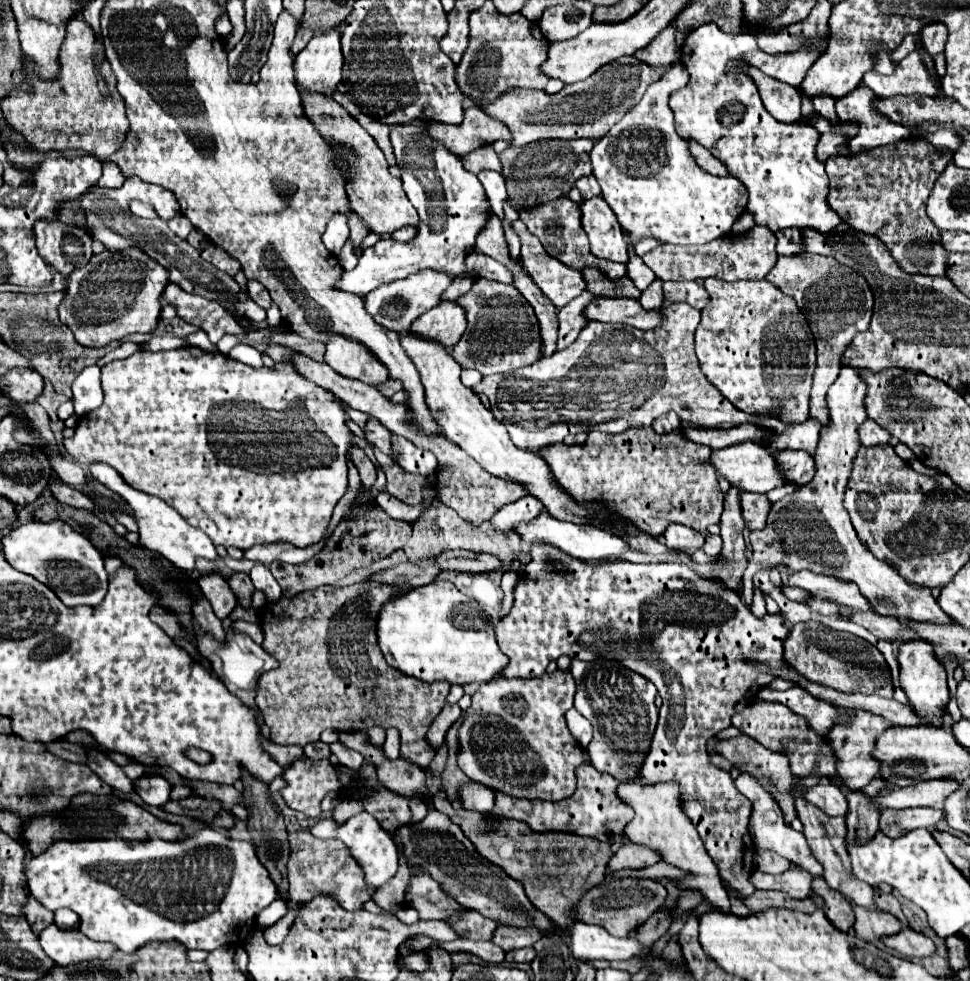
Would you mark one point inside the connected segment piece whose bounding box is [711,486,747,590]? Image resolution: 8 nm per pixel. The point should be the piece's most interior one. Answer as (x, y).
(729, 569)

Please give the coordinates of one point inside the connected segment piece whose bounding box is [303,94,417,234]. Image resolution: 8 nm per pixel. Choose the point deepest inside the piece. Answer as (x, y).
(378, 197)

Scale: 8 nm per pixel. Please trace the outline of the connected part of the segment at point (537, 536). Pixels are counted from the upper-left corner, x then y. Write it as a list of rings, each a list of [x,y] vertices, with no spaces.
[[[543,512],[539,518],[531,520],[529,524],[519,524],[517,532],[527,542],[547,542],[581,560],[603,560],[611,556],[623,556],[625,552],[629,552],[629,544],[621,536],[609,534],[607,530],[599,530],[595,526],[583,526],[583,524],[575,526],[573,522],[561,522],[553,518],[549,512]]]

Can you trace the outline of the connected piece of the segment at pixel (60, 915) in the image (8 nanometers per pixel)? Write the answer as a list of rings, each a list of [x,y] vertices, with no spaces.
[[[57,910],[55,912],[55,924],[59,928],[77,928],[79,918],[77,918],[77,914],[73,914],[73,910]]]

